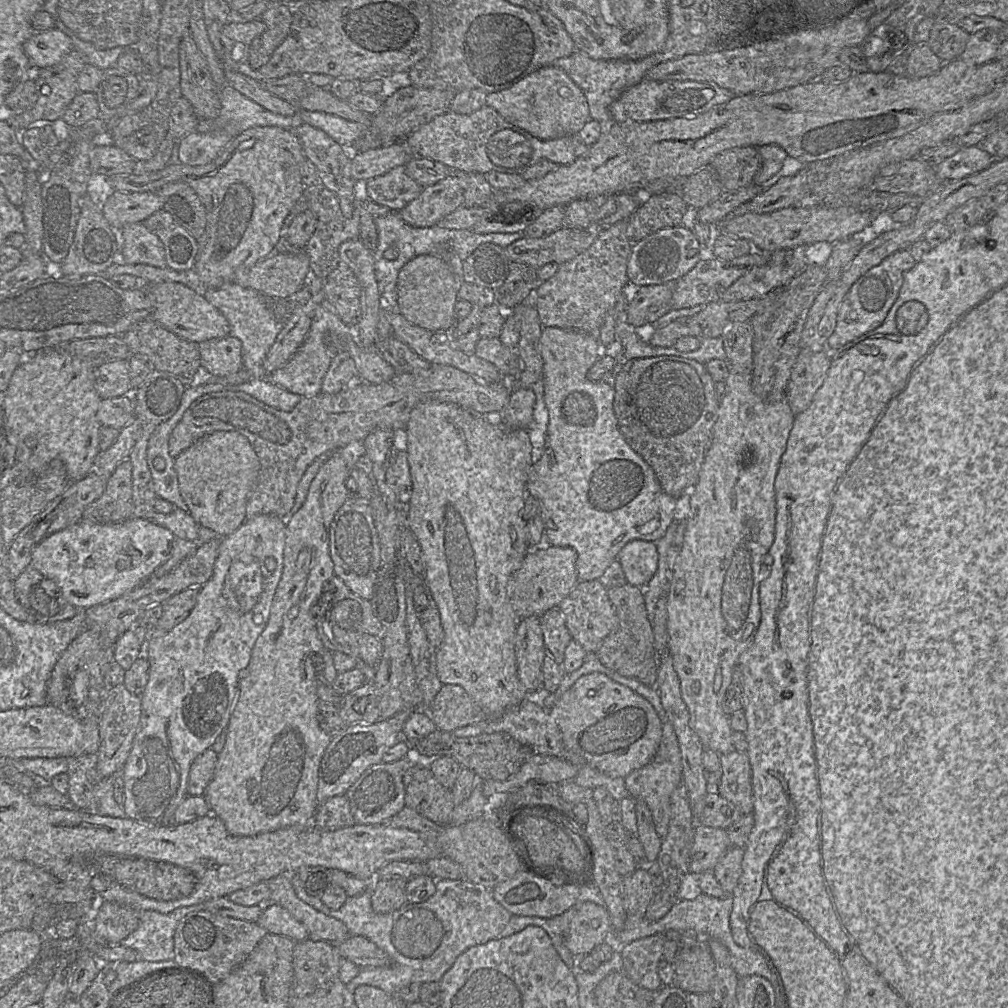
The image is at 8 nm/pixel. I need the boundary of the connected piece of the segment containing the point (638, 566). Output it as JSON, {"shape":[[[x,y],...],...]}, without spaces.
{"shape":[[[634,539],[618,553],[626,582],[634,586],[644,586],[655,574],[658,567],[658,551],[654,542]]]}

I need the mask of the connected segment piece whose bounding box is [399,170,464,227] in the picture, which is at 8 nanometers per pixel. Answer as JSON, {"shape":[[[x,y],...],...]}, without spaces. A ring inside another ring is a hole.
{"shape":[[[451,173],[443,180],[423,187],[417,198],[399,210],[401,218],[413,227],[436,225],[446,215],[464,205],[461,180]]]}

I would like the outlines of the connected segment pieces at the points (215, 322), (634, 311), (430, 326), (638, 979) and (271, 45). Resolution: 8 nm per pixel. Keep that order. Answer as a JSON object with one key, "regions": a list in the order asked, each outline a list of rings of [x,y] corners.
{"regions":[[[[159,282],[147,284],[145,291],[152,304],[151,318],[178,337],[189,342],[201,343],[230,334],[229,322],[205,299],[201,290],[194,290],[178,282]]],[[[674,282],[644,285],[627,305],[625,320],[632,327],[652,323],[672,310]]],[[[421,254],[407,262],[399,271],[397,280],[397,310],[409,322],[434,332],[449,332],[457,323],[455,304],[458,300],[455,278],[451,267],[440,257]]],[[[655,934],[621,947],[624,972],[637,985],[648,989],[658,990],[663,984],[658,975],[658,964],[663,959],[664,934]]],[[[273,4],[260,17],[266,30],[254,38],[249,49],[249,65],[257,69],[265,65],[275,49],[286,39],[293,20],[293,6]]]]}

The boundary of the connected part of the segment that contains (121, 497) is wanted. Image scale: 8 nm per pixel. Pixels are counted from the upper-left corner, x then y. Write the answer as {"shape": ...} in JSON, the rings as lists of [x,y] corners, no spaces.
{"shape":[[[129,459],[120,462],[107,480],[103,494],[83,512],[82,520],[97,524],[113,524],[133,517],[132,464]]]}

